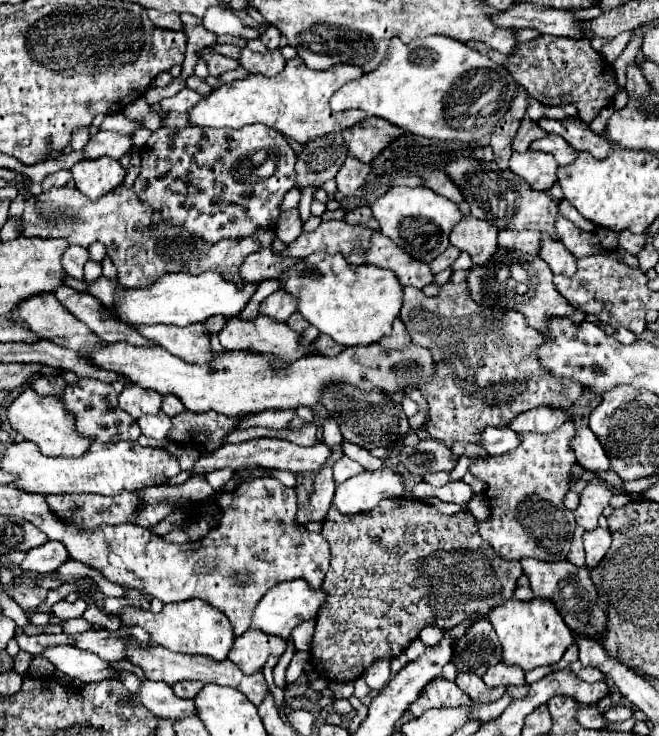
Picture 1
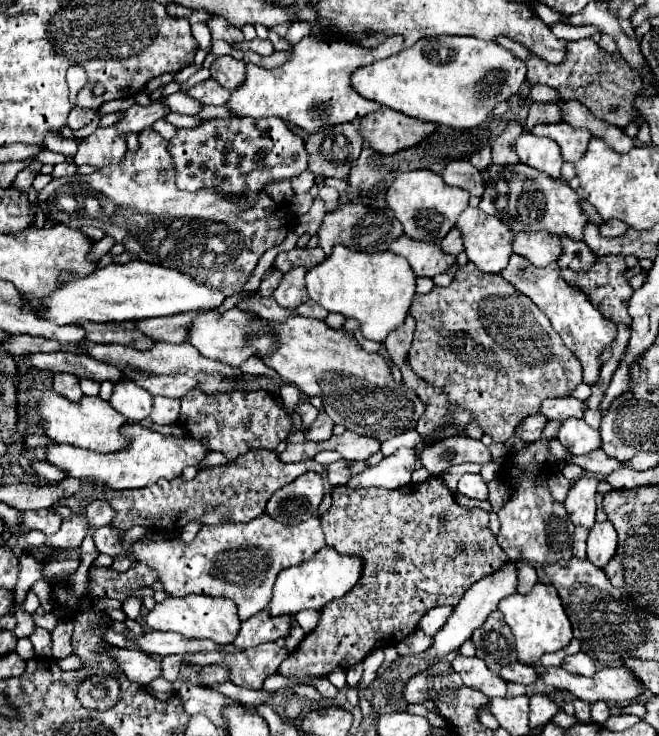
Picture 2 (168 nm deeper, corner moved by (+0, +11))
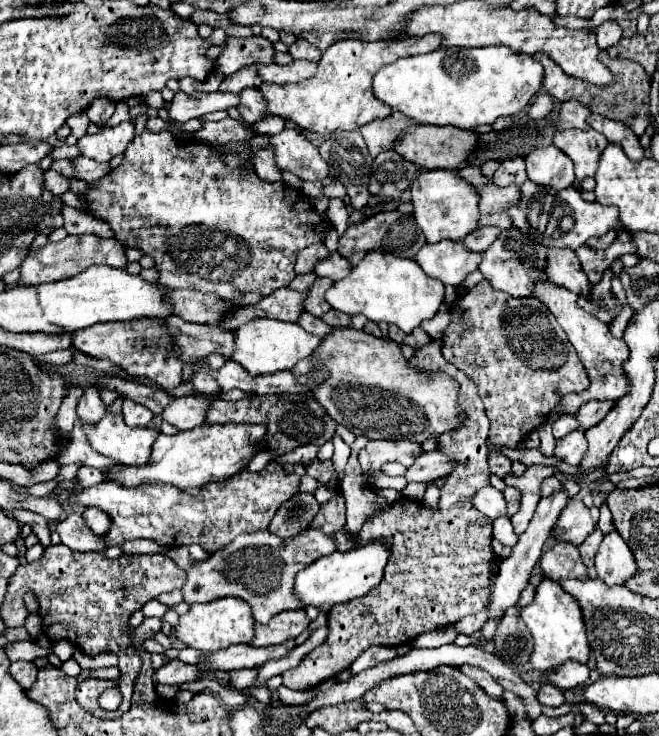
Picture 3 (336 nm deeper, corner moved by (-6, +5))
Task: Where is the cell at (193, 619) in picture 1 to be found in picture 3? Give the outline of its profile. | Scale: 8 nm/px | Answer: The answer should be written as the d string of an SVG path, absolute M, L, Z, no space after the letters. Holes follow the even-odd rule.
M222 597L204 605L192 605L186 615L180 617L178 627L174 629L176 637L192 649L198 651L220 651L236 643L250 643L254 637L254 617L252 609L246 601L236 597ZM214 643L230 643L230 645L214 645Z

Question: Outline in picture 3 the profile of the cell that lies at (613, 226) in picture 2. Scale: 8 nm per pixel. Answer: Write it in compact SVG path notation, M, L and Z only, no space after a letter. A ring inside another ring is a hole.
M610 231L608 235L600 237L600 239L588 239L588 247L594 247L594 249L608 249L612 245L612 241L616 239L616 231Z

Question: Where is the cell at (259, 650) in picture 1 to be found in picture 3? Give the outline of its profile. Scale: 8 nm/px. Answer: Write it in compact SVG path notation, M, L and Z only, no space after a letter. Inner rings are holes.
M304 609L282 611L280 615L274 615L268 625L256 623L256 637L252 645L264 647L264 645L284 643L286 639L296 639L304 629L308 629L308 625L310 625L310 619L306 617Z

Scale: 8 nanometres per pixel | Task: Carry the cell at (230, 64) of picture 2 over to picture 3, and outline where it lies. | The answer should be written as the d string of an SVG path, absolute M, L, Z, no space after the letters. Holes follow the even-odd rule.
M244 89L242 93L240 93L240 97L242 97L242 101L240 101L240 107L238 107L238 111L240 111L240 115L244 117L244 121L248 123L248 125L254 125L254 123L258 123L258 121L262 121L268 113L266 113L266 107L268 107L268 101L264 99L264 95L262 95L262 91L260 89Z

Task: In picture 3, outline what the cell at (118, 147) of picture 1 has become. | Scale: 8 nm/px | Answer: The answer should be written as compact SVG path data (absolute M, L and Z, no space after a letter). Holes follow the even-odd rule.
M178 91L172 99L170 119L176 123L186 123L194 117L202 117L212 111L228 111L230 107L238 107L240 95L214 91L214 93L182 93Z

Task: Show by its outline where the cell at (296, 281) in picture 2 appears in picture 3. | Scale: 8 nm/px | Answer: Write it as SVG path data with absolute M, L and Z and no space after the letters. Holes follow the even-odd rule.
M318 279L312 287L312 291L308 291L308 299L306 299L306 311L316 315L316 317L322 317L324 313L328 313L332 307L328 305L328 301L324 299L324 293L328 291L328 287L332 285L334 281L332 279Z

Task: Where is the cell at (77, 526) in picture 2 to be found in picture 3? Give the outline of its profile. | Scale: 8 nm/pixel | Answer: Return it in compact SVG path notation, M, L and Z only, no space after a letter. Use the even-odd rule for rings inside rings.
M86 507L82 515L84 515L88 527L92 527L92 531L96 531L96 535L104 535L112 525L112 519L104 511L98 511L96 507Z

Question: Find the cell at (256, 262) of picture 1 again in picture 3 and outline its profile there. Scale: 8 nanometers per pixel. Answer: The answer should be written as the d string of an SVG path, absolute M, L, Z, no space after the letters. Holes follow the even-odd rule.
M336 251L336 253L332 253L328 259L324 259L324 261L318 263L316 269L314 269L314 273L316 273L318 277L330 277L330 279L338 281L338 279L344 279L344 277L350 273L350 269L352 269L352 265L348 263L348 259L342 257L342 255Z

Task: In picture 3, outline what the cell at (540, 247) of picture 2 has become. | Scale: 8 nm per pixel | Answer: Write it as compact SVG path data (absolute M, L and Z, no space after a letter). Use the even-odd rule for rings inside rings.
M548 249L548 267L546 279L556 283L558 287L566 287L568 291L582 295L588 299L590 295L590 281L584 275L580 261L572 249Z

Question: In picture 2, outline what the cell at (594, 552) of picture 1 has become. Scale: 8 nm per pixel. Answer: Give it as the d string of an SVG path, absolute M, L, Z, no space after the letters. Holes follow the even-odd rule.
M610 521L596 523L588 535L588 559L594 565L604 567L606 561L610 561L610 557L614 555L614 549L616 549L614 525Z

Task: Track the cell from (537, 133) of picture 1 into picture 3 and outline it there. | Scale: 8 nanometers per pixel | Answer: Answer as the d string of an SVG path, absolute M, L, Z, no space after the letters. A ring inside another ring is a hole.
M566 101L562 105L562 111L560 111L560 119L558 119L558 129L582 129L582 131L588 131L590 125L586 123L586 119L590 117L590 109L578 101Z

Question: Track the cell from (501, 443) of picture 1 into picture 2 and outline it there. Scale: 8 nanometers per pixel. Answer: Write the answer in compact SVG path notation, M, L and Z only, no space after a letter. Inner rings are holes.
M530 415L530 417L524 417L516 429L514 429L514 437L522 439L522 441L536 441L542 433L542 425L546 425L546 417L542 415Z

